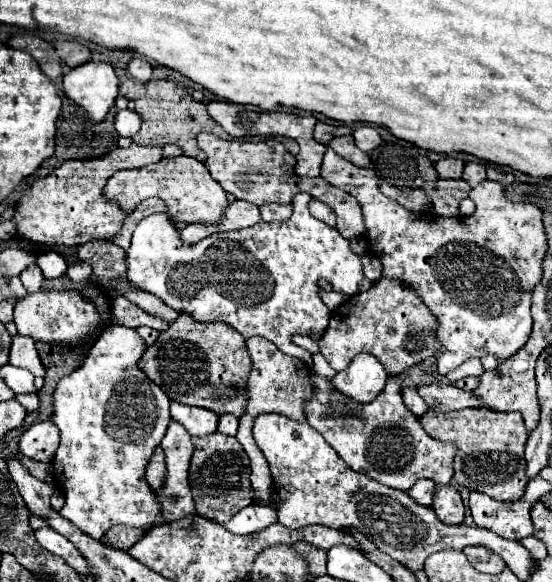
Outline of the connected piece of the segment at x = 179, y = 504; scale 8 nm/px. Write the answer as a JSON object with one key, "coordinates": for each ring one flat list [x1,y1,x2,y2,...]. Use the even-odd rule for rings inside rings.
{"coordinates":[[171,421,161,447,165,449,165,459,167,459,167,479,163,489,157,491,157,499,163,505,163,517,169,523,195,513,187,481,193,443,191,437,187,435,187,429,181,423]]}

